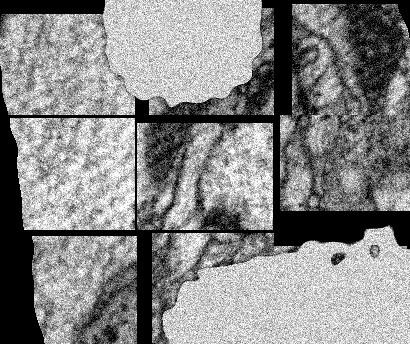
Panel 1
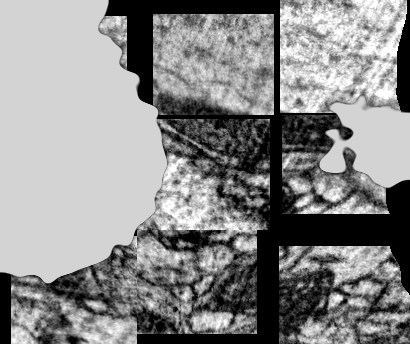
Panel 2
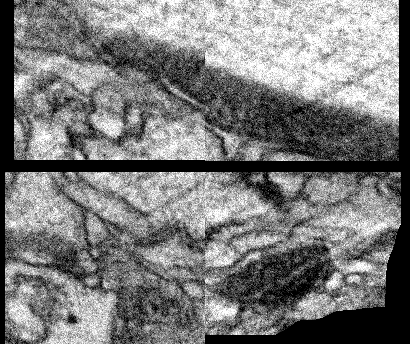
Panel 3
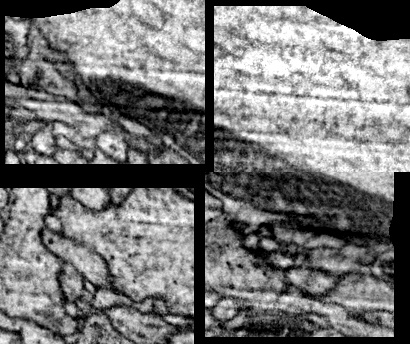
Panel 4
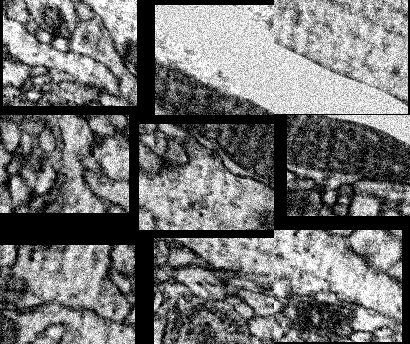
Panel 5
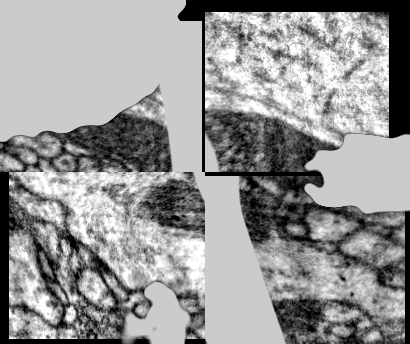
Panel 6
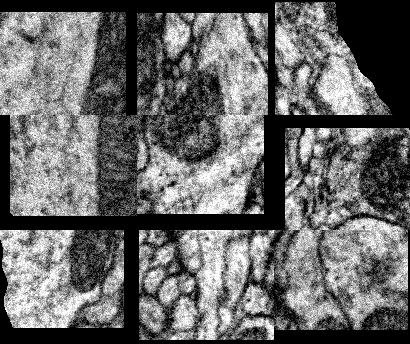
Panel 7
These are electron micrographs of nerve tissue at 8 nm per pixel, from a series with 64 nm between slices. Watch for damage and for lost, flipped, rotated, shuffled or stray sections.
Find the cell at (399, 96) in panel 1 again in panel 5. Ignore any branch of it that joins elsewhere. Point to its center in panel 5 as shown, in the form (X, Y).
(269, 331)

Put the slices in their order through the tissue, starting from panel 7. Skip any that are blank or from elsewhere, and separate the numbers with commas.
7, 6, 5, 4, 3, 2, 1

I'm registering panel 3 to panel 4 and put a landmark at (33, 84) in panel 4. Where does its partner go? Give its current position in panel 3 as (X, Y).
(27, 43)

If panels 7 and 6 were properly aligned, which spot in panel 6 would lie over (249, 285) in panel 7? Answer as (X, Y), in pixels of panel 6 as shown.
(16, 209)

